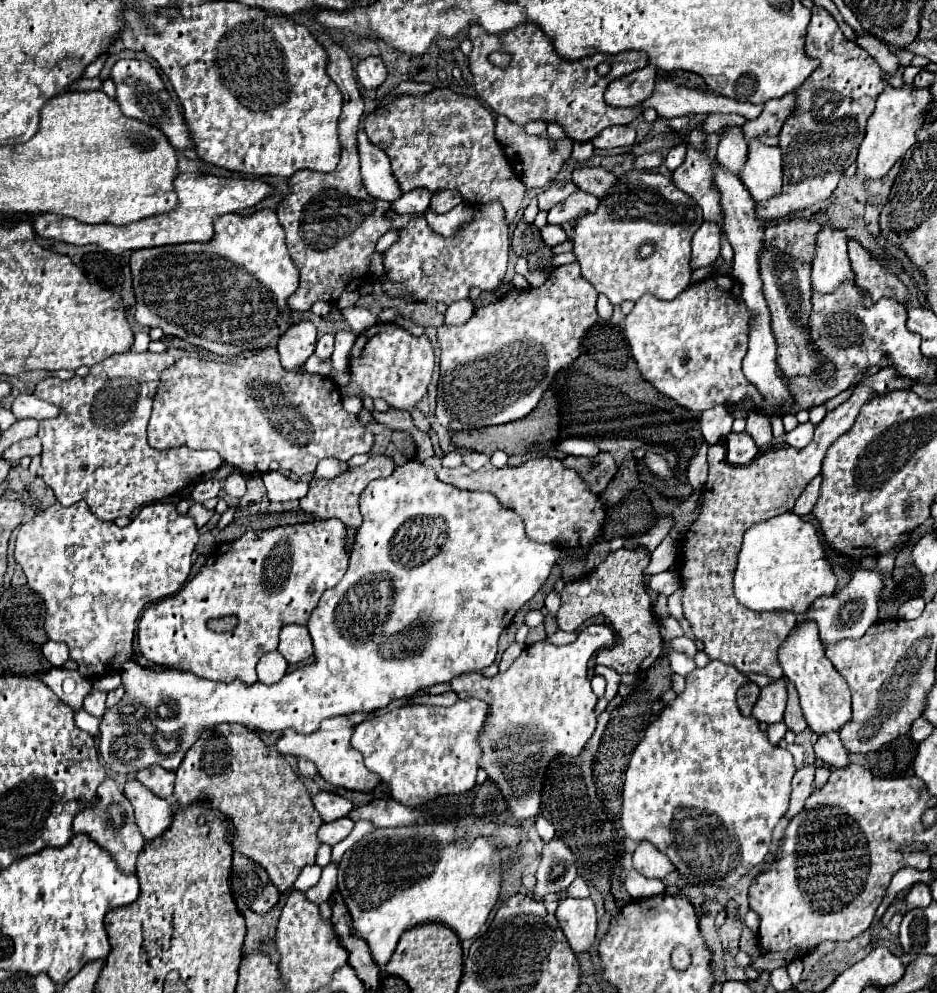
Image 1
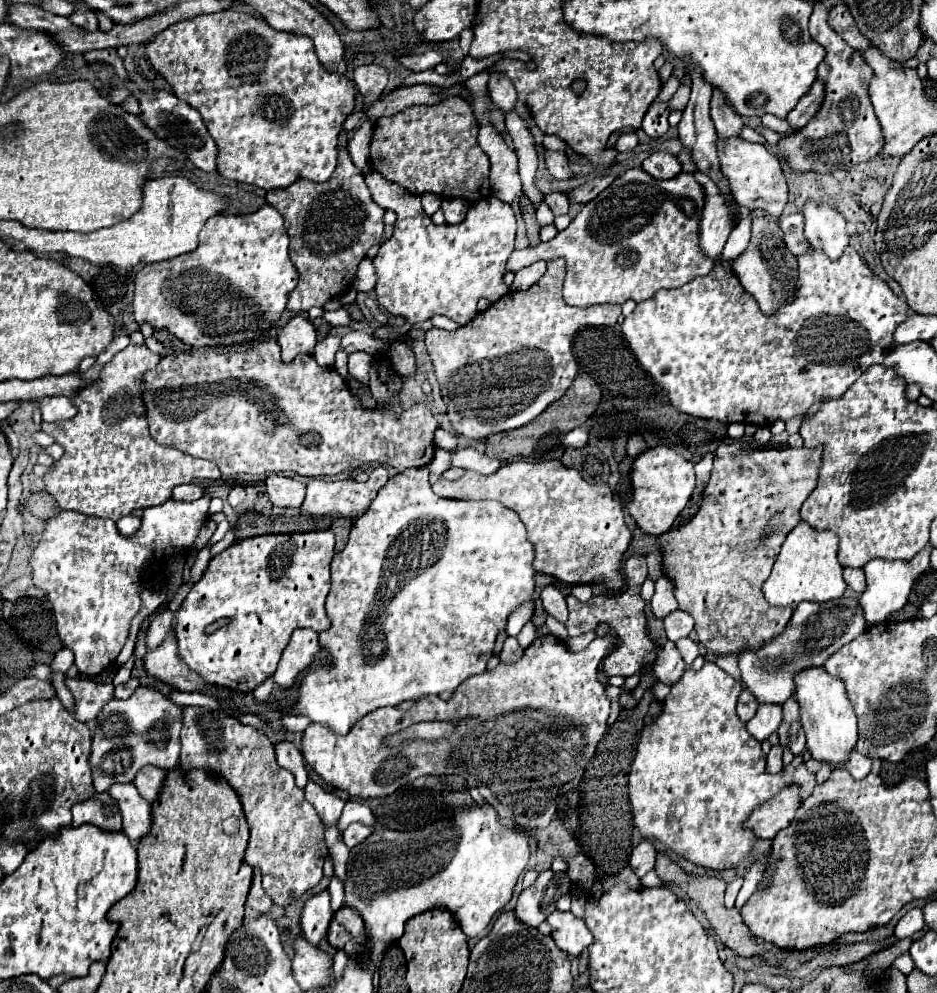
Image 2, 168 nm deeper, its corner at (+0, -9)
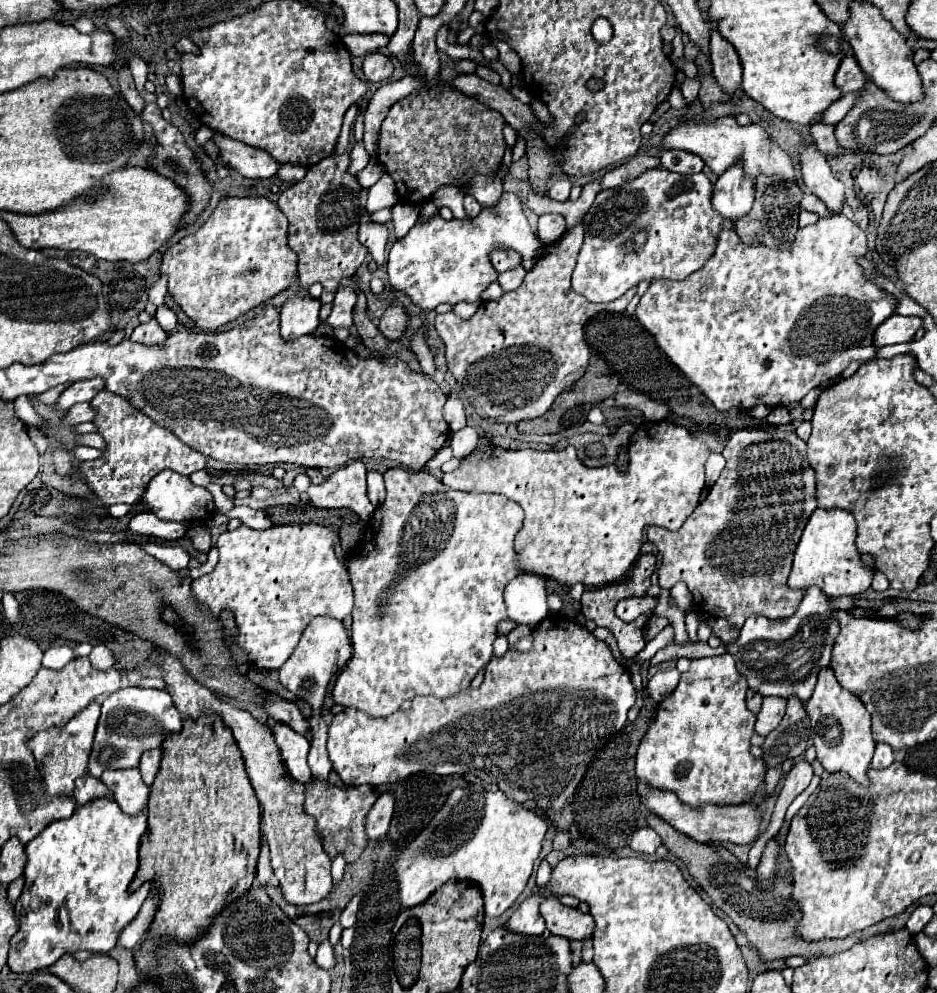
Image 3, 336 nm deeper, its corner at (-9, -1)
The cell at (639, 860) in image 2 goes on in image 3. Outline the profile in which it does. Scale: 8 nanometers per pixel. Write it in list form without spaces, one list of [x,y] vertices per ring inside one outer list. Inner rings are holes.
[[[642,828],[642,830],[634,832],[632,842],[630,842],[630,848],[632,848],[634,852],[640,852],[640,854],[650,856],[650,854],[656,852],[656,848],[658,848],[660,844],[662,844],[662,842],[660,842],[660,836],[658,836],[652,828]]]

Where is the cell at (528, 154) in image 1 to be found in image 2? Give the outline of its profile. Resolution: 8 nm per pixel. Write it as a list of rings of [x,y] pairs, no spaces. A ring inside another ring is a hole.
[[[493,74],[489,76],[489,92],[491,92],[491,98],[493,102],[507,114],[509,110],[515,108],[515,88],[511,84],[511,80],[507,76],[501,76],[501,74]]]

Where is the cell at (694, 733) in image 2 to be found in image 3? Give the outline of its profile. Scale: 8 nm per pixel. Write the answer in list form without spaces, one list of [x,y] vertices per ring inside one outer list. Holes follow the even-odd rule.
[[[732,654],[698,658],[690,670],[682,674],[676,690],[660,702],[656,720],[644,734],[636,754],[636,776],[650,788],[674,792],[686,806],[704,804],[744,804],[762,790],[766,778],[766,762],[750,754],[750,736],[754,734],[756,716],[746,706],[746,678],[738,672]]]

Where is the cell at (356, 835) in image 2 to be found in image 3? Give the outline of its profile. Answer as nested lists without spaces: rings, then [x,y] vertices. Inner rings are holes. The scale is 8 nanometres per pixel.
[[[382,794],[374,802],[374,806],[370,808],[370,812],[366,816],[366,836],[368,836],[368,840],[374,842],[388,832],[392,812],[394,812],[394,796],[392,794]]]

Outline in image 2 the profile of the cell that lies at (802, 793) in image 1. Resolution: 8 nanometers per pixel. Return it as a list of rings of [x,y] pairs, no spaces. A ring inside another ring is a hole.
[[[785,786],[777,796],[773,796],[773,800],[767,800],[761,808],[751,812],[749,820],[745,820],[745,828],[749,828],[757,838],[773,840],[779,830],[791,824],[799,802],[799,788]]]

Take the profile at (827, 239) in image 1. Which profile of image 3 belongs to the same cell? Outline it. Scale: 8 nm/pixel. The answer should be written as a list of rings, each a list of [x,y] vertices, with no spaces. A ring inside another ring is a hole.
[[[808,144],[804,150],[800,150],[800,166],[804,184],[810,188],[810,192],[826,204],[830,214],[842,214],[842,206],[846,202],[844,184],[832,176],[826,156]]]

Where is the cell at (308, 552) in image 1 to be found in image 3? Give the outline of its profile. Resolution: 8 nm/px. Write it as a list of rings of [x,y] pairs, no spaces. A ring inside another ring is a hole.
[[[242,524],[240,528],[232,532],[226,530],[218,536],[216,546],[220,560],[210,574],[192,580],[192,594],[198,606],[206,608],[212,616],[218,616],[226,608],[234,612],[236,634],[232,636],[232,640],[246,652],[250,666],[254,666],[256,670],[278,670],[298,646],[298,640],[312,618],[328,616],[344,620],[352,612],[352,588],[346,568],[334,554],[336,542],[338,532],[334,528],[318,524],[272,526],[266,530],[254,530]]]

